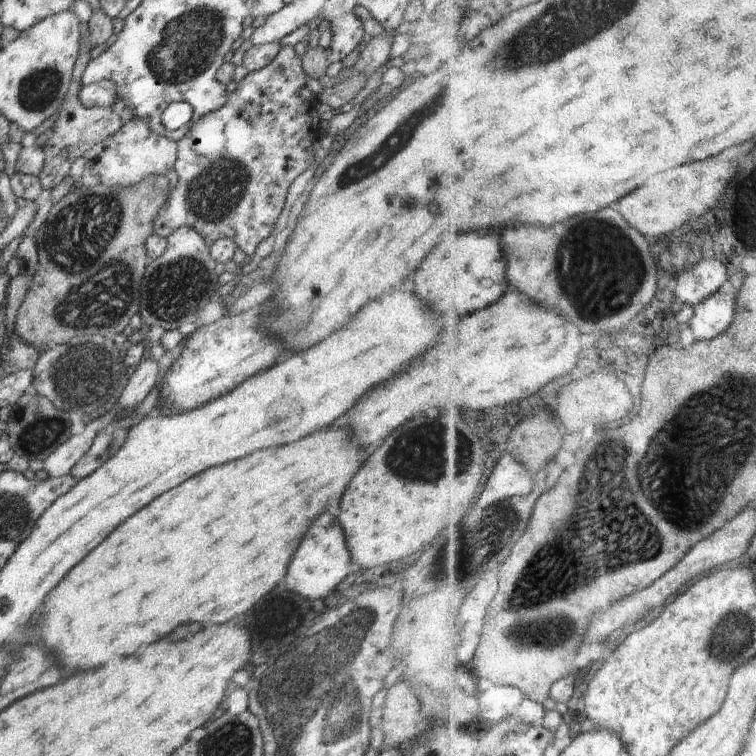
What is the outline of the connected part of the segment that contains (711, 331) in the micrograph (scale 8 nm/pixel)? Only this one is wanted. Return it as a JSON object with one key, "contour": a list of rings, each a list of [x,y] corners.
{"contour":[[[736,289],[732,293],[719,290],[695,307],[690,326],[696,342],[714,340],[735,324],[739,310],[738,300]]]}

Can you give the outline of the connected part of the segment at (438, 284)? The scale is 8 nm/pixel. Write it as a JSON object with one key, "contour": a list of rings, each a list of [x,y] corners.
{"contour":[[[464,230],[458,236],[444,236],[414,270],[414,294],[440,314],[478,312],[500,302],[502,296],[510,290],[508,262],[500,262],[504,258],[506,256],[500,238],[492,234]]]}

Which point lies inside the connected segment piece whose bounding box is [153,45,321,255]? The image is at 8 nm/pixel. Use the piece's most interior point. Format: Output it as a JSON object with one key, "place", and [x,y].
{"place":[235,165]}

